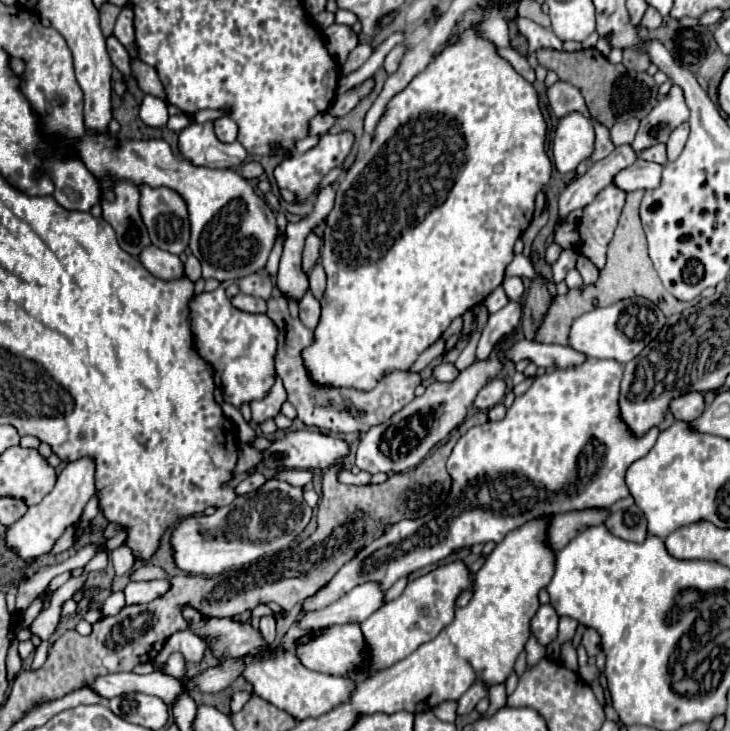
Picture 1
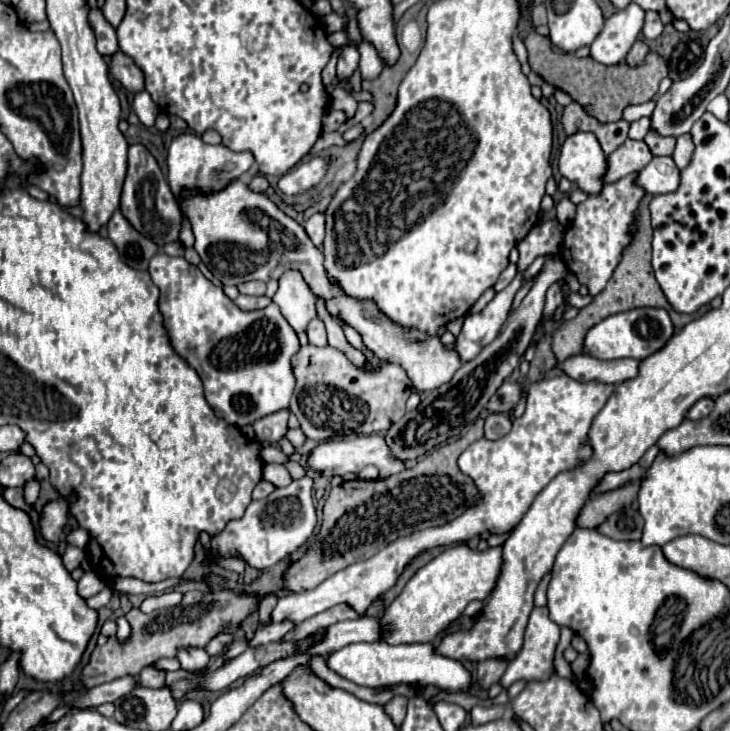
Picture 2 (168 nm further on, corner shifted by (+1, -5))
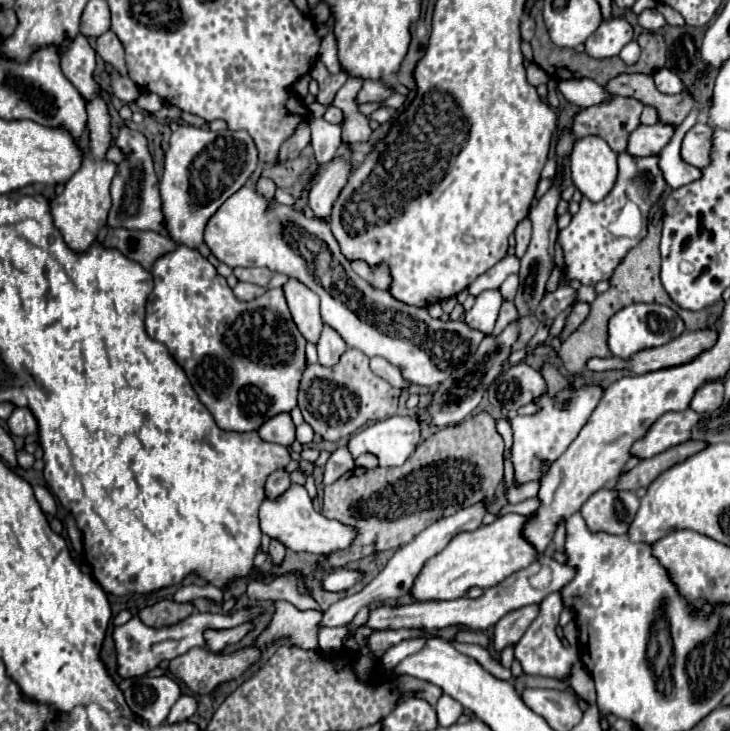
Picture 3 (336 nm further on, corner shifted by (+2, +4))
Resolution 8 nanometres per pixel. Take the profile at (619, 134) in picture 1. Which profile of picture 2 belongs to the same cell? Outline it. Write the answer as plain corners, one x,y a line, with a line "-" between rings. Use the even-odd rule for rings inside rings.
643,117
643,119
635,121
635,123
631,123
629,137
631,137
631,139
643,139
643,137
647,135
649,127
651,127
651,119
649,119
649,117

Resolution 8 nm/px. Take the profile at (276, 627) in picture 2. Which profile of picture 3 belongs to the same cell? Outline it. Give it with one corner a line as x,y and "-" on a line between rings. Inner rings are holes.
246,622
246,624
240,624
232,630
210,630
206,632
206,642
208,642
208,650
210,652
220,652
224,650
228,644
238,644
248,632
254,630
254,624
252,622

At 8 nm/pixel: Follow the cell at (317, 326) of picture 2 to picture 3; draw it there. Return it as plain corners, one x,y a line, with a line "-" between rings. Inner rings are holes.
324,324
318,340
318,362
322,366
334,366
346,348
348,346
344,344
344,340
340,340
340,334
334,328
328,328
328,324

